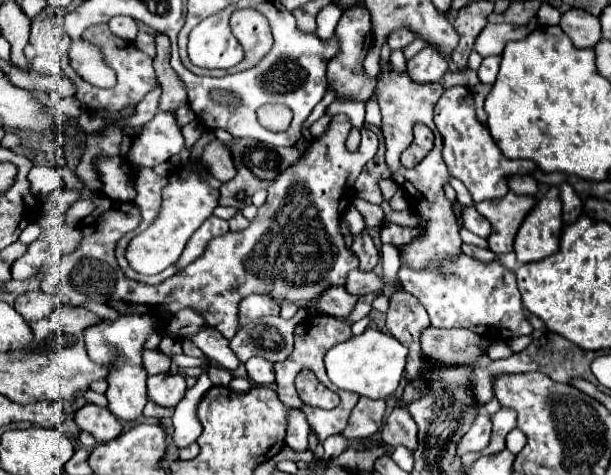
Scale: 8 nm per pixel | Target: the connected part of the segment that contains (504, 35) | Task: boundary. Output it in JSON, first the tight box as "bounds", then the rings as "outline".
{"bounds":[474,23,530,57],"outline":[[[488,23],[480,35],[476,37],[476,45],[474,49],[478,51],[478,55],[482,57],[490,57],[490,55],[500,55],[504,45],[508,41],[518,41],[518,39],[524,39],[526,35],[530,33],[528,27],[522,27],[522,25],[510,25],[510,23],[500,23],[500,25],[494,25],[494,23]]]}

